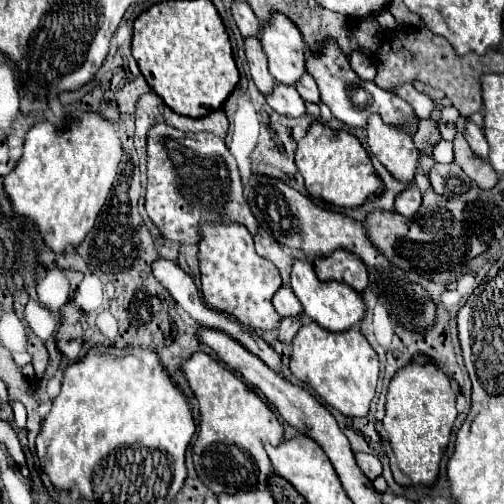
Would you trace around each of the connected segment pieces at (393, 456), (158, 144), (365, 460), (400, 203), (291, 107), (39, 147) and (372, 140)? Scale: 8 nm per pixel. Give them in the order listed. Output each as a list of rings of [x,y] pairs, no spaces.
[[[410,362],[394,374],[386,394],[386,416],[382,424],[390,444],[390,468],[400,486],[432,486],[436,482],[440,460],[448,446],[456,416],[458,410],[452,382],[438,366]]]
[[[160,122],[148,130],[146,150],[146,212],[166,240],[176,244],[198,244],[198,224],[202,220],[214,220],[214,216],[230,216],[230,220],[244,224],[250,234],[256,232],[258,224],[246,204],[236,160],[222,138],[212,132],[186,134]]]
[[[358,452],[358,454],[356,454],[356,462],[358,462],[358,466],[362,468],[362,472],[364,472],[370,480],[374,480],[376,476],[382,474],[382,464],[380,464],[380,460],[378,460],[376,456],[372,456],[372,454],[362,454],[362,452]]]
[[[406,188],[402,190],[398,196],[396,196],[396,202],[394,202],[394,210],[402,216],[414,216],[414,212],[418,212],[422,204],[422,194],[418,188]]]
[[[276,84],[270,94],[266,94],[266,102],[272,110],[278,114],[288,114],[288,116],[302,116],[306,114],[304,110],[304,100],[296,92],[294,86],[286,84]]]
[[[86,114],[82,118],[58,130],[50,122],[36,124],[26,134],[24,154],[18,166],[4,180],[4,192],[12,210],[30,220],[40,236],[48,232],[44,244],[54,254],[74,250],[92,230],[122,158],[118,126],[98,114]]]
[[[372,114],[366,124],[366,142],[370,152],[388,168],[388,172],[404,182],[412,182],[418,160],[414,134],[402,126],[386,124],[378,114]]]

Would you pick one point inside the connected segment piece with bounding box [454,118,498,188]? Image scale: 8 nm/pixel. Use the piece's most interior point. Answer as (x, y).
(478, 171)

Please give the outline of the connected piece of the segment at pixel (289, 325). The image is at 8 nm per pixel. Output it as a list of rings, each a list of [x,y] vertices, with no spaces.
[[[300,316],[282,318],[280,330],[278,330],[278,338],[280,338],[282,342],[290,342],[290,340],[296,336],[296,332],[298,332],[300,326],[302,326],[302,318],[300,318]]]

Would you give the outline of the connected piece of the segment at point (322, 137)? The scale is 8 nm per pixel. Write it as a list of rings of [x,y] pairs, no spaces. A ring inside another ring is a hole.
[[[314,122],[308,128],[306,136],[298,142],[296,166],[304,176],[306,190],[314,198],[322,198],[344,208],[356,208],[364,204],[380,184],[380,178],[376,176],[370,156],[360,140],[346,130],[330,130],[322,122]]]

